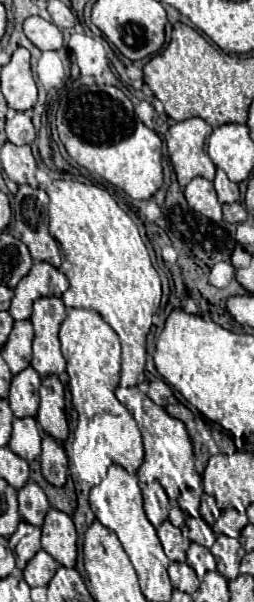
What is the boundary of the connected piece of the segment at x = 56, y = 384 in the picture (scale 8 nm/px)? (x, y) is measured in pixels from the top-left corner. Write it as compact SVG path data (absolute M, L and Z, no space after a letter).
M56 374L44 376L38 394L40 394L40 408L36 416L38 424L46 434L64 442L68 438L68 422L64 414L64 384L60 382L60 376Z

